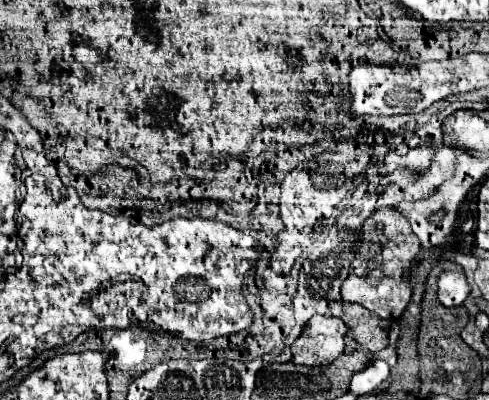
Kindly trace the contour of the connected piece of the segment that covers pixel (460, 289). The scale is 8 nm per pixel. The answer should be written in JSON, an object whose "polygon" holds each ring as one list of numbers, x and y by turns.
{"polygon":[[444,271,438,277,438,299,446,307,462,305,464,299,470,295,470,285,466,275,460,271]]}

